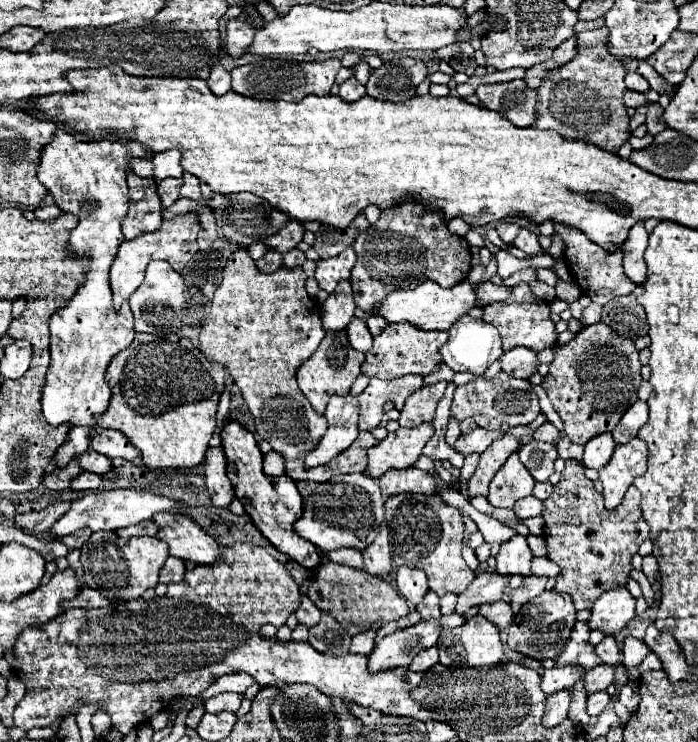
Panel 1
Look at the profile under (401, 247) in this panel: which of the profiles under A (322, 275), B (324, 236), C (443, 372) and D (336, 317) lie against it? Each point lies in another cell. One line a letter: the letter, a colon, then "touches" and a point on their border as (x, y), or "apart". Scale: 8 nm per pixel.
A: touches (354, 262)
B: touches (360, 233)
C: apart
D: touches (353, 293)

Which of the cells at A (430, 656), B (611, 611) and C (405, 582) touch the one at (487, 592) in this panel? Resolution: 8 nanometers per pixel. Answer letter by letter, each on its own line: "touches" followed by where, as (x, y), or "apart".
A: apart
B: apart
C: apart

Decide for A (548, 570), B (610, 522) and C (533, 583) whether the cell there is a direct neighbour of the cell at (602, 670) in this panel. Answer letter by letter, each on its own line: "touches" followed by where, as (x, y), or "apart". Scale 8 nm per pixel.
A: apart
B: apart
C: apart

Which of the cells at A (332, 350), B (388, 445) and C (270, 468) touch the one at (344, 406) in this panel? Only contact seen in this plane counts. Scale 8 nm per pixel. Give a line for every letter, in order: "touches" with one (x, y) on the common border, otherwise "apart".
A: touches (329, 399)
B: apart
C: apart

